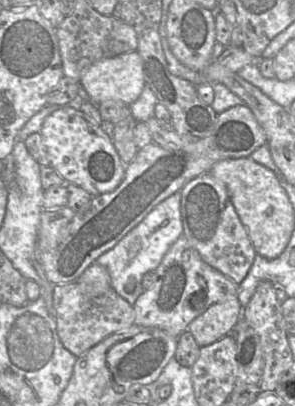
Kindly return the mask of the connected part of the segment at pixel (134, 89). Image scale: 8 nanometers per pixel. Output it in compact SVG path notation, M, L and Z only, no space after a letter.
M132 51L102 59L88 68L79 83L96 105L105 100L116 100L130 106L138 99L146 84L142 58L137 51Z

